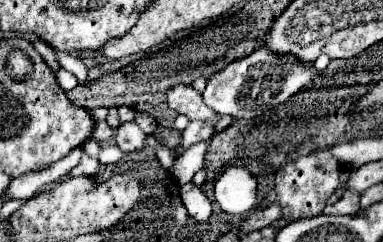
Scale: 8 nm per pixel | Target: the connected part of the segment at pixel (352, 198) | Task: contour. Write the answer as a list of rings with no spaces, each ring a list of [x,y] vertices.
[[[346,191],[334,205],[324,207],[324,215],[356,215],[360,211],[360,195]]]

